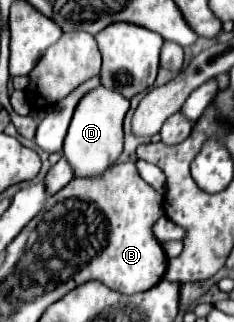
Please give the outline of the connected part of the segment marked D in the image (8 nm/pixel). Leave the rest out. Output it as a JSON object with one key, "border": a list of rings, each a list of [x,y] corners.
{"border":[[[104,85],[92,89],[88,95],[80,99],[80,103],[76,105],[68,135],[64,139],[64,155],[72,165],[76,177],[96,177],[104,173],[122,153],[122,145],[124,145],[122,121],[128,107],[130,107],[130,101],[126,97],[122,97],[120,93]]]}

